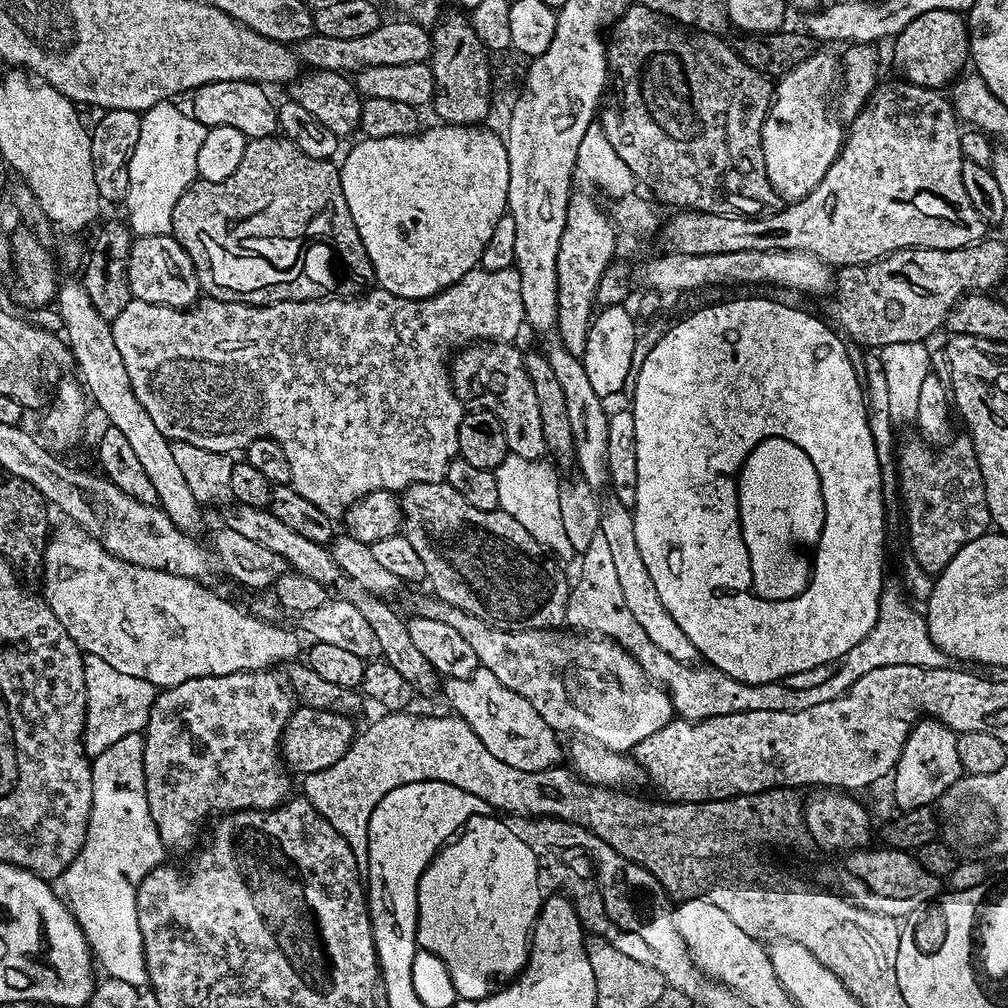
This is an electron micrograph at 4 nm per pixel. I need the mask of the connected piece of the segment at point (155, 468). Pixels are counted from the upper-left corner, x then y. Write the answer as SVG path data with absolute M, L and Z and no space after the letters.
M72 280L66 281L65 284L63 281L59 285L54 308L60 311L68 351L72 354L75 367L80 367L79 379L87 395L96 399L97 406L104 411L104 416L108 419L107 423L126 434L134 455L137 456L138 462L142 462L142 467L154 486L159 507L164 509L174 526L178 526L183 532L200 534L204 528L204 516L200 513L201 501L194 498L194 490L190 490L178 462L174 462L172 444L164 437L162 430L154 426L154 418L146 414L142 402L138 402L130 386L130 374L126 374L122 354L118 354L118 346L114 343L111 323L102 318L98 310L94 310L90 294L86 294L83 283L77 281L76 284Z

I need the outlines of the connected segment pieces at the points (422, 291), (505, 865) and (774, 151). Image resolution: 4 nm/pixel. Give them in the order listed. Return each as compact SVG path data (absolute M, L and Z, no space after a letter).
M444 124L436 127L440 128L425 127L412 136L361 139L361 144L354 145L344 164L339 165L342 194L346 194L346 206L350 206L350 218L354 218L354 226L358 226L362 246L366 246L366 254L370 254L370 262L376 275L375 283L383 291L411 300L424 300L438 294L443 288L449 288L454 282L458 282L458 278L466 275L471 268L477 267L482 258L482 250L486 250L486 242L490 242L490 233L494 226L498 226L498 218L505 216L508 211L510 162L504 140L492 132L487 132L487 127L484 126Z
M478 812L470 817L459 834L433 857L421 871L418 890L414 892L417 945L444 962L457 997L462 1000L481 1000L491 995L494 981L511 979L523 971L528 961L531 930L544 901L536 852L507 821L483 815Z
M823 50L812 53L806 62L779 77L774 84L772 107L760 131L760 149L770 186L784 202L804 200L830 170L840 152L842 124L828 109L828 95L838 84L838 60Z

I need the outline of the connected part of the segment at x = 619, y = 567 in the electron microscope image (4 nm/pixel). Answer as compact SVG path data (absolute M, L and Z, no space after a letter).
M614 498L607 501L606 506L600 509L600 530L606 534L606 543L610 549L610 555L614 562L618 583L622 589L622 602L626 602L626 610L634 614L638 626L646 630L646 638L651 647L665 652L676 664L691 665L692 659L697 659L698 653L694 642L682 634L678 622L670 618L666 606L662 606L662 598L658 598L658 589L654 587L654 581L650 579L650 570L646 570L646 562L642 562L642 554L638 551L638 542L634 538L634 518L631 508L623 508Z

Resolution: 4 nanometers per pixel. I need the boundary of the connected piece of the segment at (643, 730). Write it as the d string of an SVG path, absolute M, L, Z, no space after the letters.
M431 595L428 596L422 597L421 600L417 602L416 609L414 609L415 615L434 618L434 622L446 622L446 626L454 626L454 630L458 630L458 634L462 634L462 638L466 638L466 642L470 642L470 646L474 649L474 654L478 658L480 667L490 670L490 674L494 674L494 678L498 678L498 682L502 682L502 686L514 690L514 694L522 694L522 698L526 698L526 702L530 702L530 706L534 706L534 710L538 710L538 714L542 714L542 718L545 722L556 729L557 733L576 732L572 734L585 740L598 742L602 746L606 746L615 752L628 754L631 753L634 745L638 742L642 742L642 738L650 738L650 734L654 734L654 730L662 730L662 726L666 726L674 719L671 698L640 669L639 662L620 645L623 643L621 643L619 639L609 638L599 634L577 634L572 630L549 630L547 628L531 628L530 630L513 632L511 630L490 626L485 620L474 618L470 614L466 614L462 610L450 606L445 600L437 600Z

